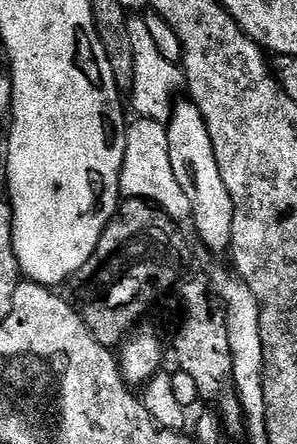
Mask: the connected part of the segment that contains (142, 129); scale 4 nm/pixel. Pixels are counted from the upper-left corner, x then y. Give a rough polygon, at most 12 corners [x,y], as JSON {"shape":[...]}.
{"shape":[[127,125],[119,190],[176,222],[191,215],[167,125]]}

